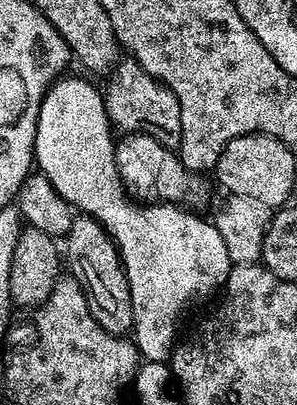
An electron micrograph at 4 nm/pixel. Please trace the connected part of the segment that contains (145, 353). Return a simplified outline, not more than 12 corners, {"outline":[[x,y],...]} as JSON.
{"outline":[[57,78],[35,166],[124,265],[136,350],[234,264],[215,222],[131,198],[101,88]]}

